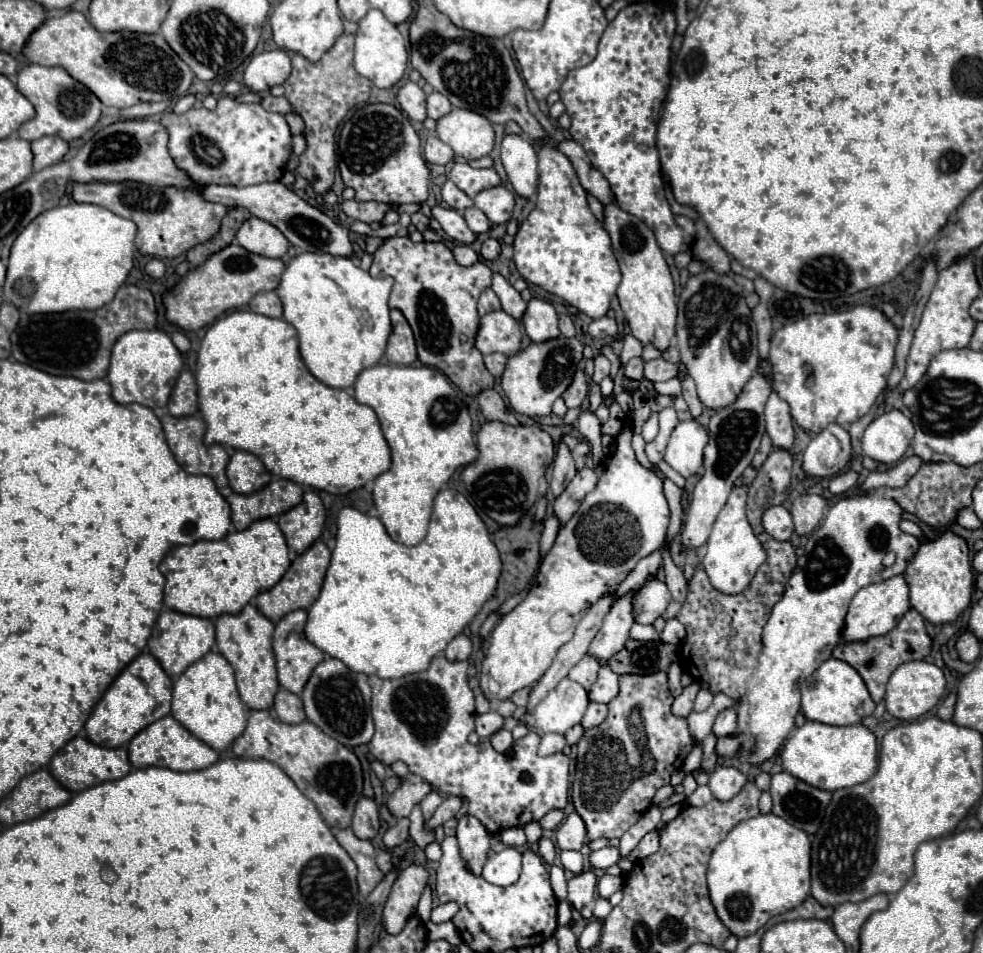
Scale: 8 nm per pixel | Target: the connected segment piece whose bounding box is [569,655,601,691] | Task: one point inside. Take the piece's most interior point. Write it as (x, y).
(585, 672)

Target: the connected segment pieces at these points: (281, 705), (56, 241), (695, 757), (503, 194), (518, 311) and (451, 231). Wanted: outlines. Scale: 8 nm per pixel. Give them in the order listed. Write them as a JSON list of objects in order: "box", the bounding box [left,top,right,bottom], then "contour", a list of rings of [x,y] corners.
[{"box":[273,689,305,723],"contour":[[[281,689],[275,695],[275,705],[273,705],[275,715],[283,723],[303,723],[305,721],[305,711],[303,711],[303,701],[299,695]]]},{"box":[3,203,137,313],"contour":[[[69,203],[43,211],[35,217],[15,239],[7,265],[7,281],[3,287],[5,301],[19,307],[19,311],[35,313],[59,313],[77,309],[99,309],[115,297],[115,291],[125,283],[135,253],[137,225],[125,217],[99,205]]]},{"box":[683,741,701,773],"contour":[[[695,741],[695,749],[693,749],[691,755],[685,759],[683,769],[685,769],[687,773],[691,773],[691,771],[695,771],[695,769],[699,769],[699,767],[701,767],[701,741]]]},{"box":[473,185,515,225],"contour":[[[503,185],[481,191],[473,201],[475,201],[475,207],[481,209],[493,225],[507,223],[511,219],[513,205],[515,205],[513,193]]]},{"box":[491,273,527,319],"contour":[[[499,273],[493,275],[493,283],[491,283],[491,289],[497,293],[501,305],[503,305],[503,311],[509,313],[513,319],[521,319],[525,309],[527,309],[527,303],[521,299],[521,295],[513,289],[513,285]]]},{"box":[433,205,477,245],"contour":[[[437,205],[437,207],[433,207],[433,217],[441,223],[443,231],[445,231],[449,237],[453,237],[455,243],[465,243],[465,245],[469,245],[469,243],[475,243],[475,241],[477,241],[477,233],[473,233],[473,231],[467,227],[467,223],[465,223],[465,219],[463,219],[463,215],[461,215],[459,211]]]}]

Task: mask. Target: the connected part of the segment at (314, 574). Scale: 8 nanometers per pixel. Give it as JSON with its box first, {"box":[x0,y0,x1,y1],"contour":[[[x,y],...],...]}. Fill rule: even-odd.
{"box":[255,541,331,623],"contour":[[[317,541],[313,543],[305,553],[297,555],[295,561],[291,563],[289,571],[283,575],[283,579],[269,591],[265,593],[259,593],[255,597],[255,603],[257,603],[257,609],[271,621],[271,623],[277,623],[283,615],[287,615],[289,611],[295,611],[295,609],[309,609],[315,599],[319,597],[319,591],[321,591],[321,585],[325,581],[325,571],[329,567],[329,561],[331,561],[331,553],[329,549],[325,547],[325,543]]]}

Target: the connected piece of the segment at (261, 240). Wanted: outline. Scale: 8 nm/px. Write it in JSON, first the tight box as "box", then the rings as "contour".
{"box":[237,217,289,257],"contour":[[[251,217],[247,223],[243,223],[237,241],[247,251],[263,257],[283,257],[289,251],[289,241],[285,235],[259,217]]]}

